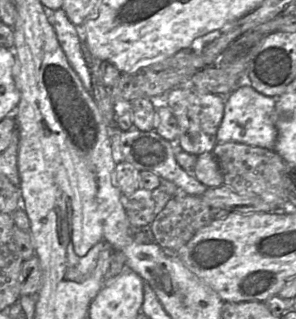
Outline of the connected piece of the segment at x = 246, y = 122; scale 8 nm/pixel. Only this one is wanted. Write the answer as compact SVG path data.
M246 82L225 97L224 115L217 131L217 143L239 142L251 146L273 149L277 139L274 122L276 99L265 96Z

